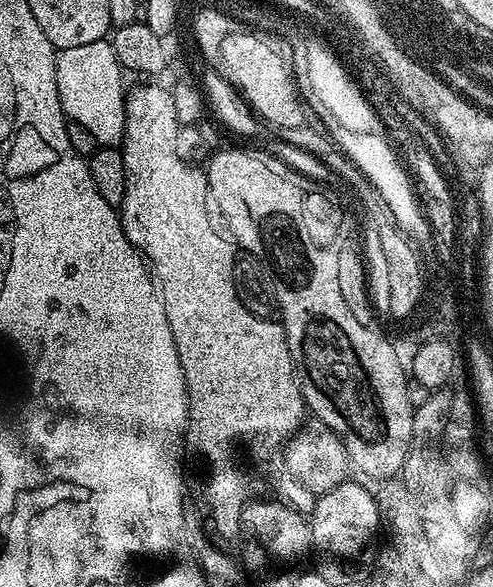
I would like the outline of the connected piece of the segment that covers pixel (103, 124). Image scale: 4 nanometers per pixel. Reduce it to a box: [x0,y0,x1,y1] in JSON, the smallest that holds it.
[57,39,125,147]

